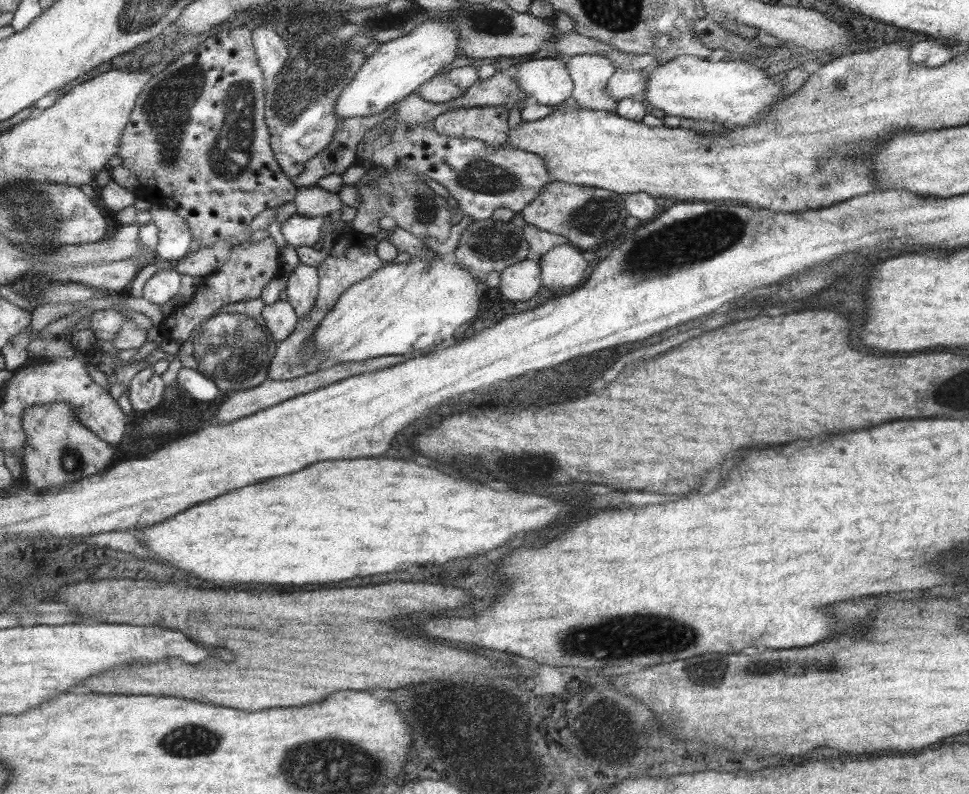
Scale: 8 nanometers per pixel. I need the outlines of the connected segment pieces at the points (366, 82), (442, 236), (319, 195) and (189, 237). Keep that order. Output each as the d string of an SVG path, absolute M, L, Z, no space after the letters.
M423 22L421 26L411 30L409 34L381 43L374 53L367 56L358 75L345 86L343 92L337 97L335 106L337 116L342 119L366 117L379 114L379 112L391 106L394 102L403 101L419 85L427 82L435 74L438 74L440 70L443 70L443 67L447 67L455 57L459 56L457 38L459 38L457 30L451 24L447 24L447 22Z
M381 165L369 166L379 172L383 172L383 176L376 181L370 181L365 174L356 182L358 203L356 206L356 215L349 221L351 230L363 235L372 236L379 230L377 221L383 216L390 216L395 221L397 227L410 232L415 238L424 242L427 238L433 238L437 242L445 242L451 230L451 212L447 210L447 200L443 200L443 196L439 198L437 194L433 194L421 180L421 175L406 171L403 167L395 167L394 169L384 169Z
M317 185L302 187L296 191L293 200L299 216L307 218L335 215L341 208L340 198Z
M152 205L151 220L160 228L157 256L162 259L183 260L190 252L194 236L186 218L179 216L171 207Z

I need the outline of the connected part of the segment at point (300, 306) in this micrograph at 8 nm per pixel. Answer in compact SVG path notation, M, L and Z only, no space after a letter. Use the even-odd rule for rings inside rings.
M299 262L287 276L287 286L284 288L286 301L295 308L300 320L309 312L318 291L316 267Z

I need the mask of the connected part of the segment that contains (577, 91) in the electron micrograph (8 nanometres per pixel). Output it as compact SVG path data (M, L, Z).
M598 54L575 55L564 58L564 66L572 80L570 97L579 108L615 111L617 100L604 92L604 86L615 70L607 58Z

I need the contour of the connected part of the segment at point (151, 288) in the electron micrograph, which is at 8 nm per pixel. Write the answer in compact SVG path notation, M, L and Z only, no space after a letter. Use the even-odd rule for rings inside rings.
M162 270L147 282L143 297L157 305L173 300L182 287L183 275L178 270Z

